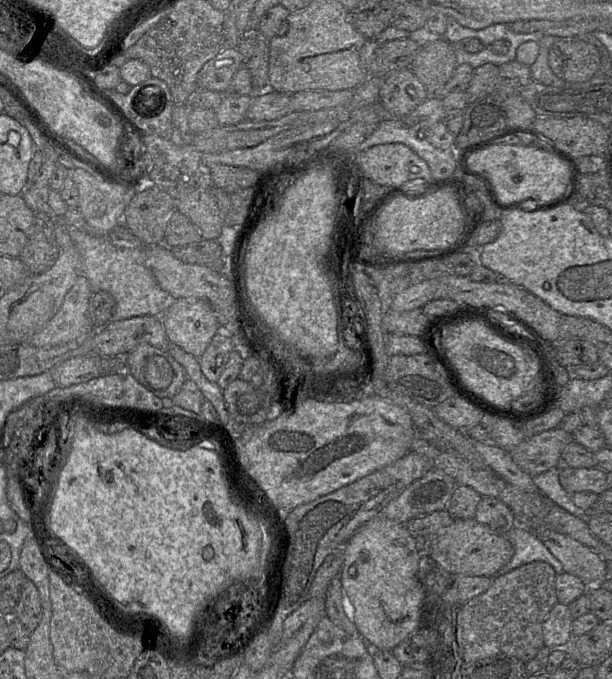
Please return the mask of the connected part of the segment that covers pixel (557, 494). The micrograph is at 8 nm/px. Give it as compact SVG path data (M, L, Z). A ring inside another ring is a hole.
M555 467L546 472L533 476L533 482L540 492L551 499L558 506L573 516L584 518L583 511L574 504L571 495L568 494L559 482L560 469Z

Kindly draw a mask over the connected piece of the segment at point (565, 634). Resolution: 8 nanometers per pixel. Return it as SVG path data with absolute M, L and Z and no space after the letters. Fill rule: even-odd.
M555 604L543 623L544 646L550 649L567 648L572 641L572 621L568 605Z

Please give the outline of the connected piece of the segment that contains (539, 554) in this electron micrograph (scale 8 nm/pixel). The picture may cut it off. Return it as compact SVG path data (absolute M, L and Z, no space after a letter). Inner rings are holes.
M516 524L505 536L513 544L515 552L512 559L497 572L497 575L503 575L534 561L543 561L550 564L557 574L564 572L561 562L534 533L526 528Z

